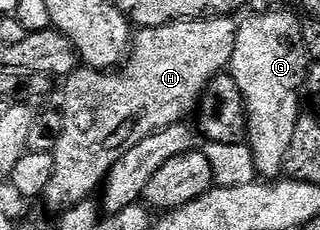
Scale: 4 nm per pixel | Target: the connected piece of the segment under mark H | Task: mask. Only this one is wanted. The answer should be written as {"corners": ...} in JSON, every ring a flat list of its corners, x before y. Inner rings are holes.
{"corners":[[227,16,147,26,133,35,129,59,117,72,79,68,65,79,66,119,62,122,58,143,52,147,54,171,42,193,48,209,61,212,86,198,94,198,124,152,136,148,136,144,148,140,148,136,179,125,185,114,195,113,211,80,229,67,232,54,236,52,239,23,234,21,233,17]]}

